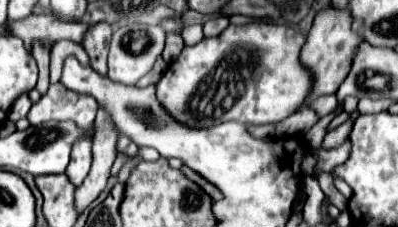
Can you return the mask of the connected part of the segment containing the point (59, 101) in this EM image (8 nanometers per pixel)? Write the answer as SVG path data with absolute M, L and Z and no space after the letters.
M55 83L49 87L49 91L35 103L27 115L31 125L43 123L43 115L49 115L49 119L65 121L71 119L81 127L89 127L95 121L99 105L93 97L75 93L71 89L65 89L65 85Z

